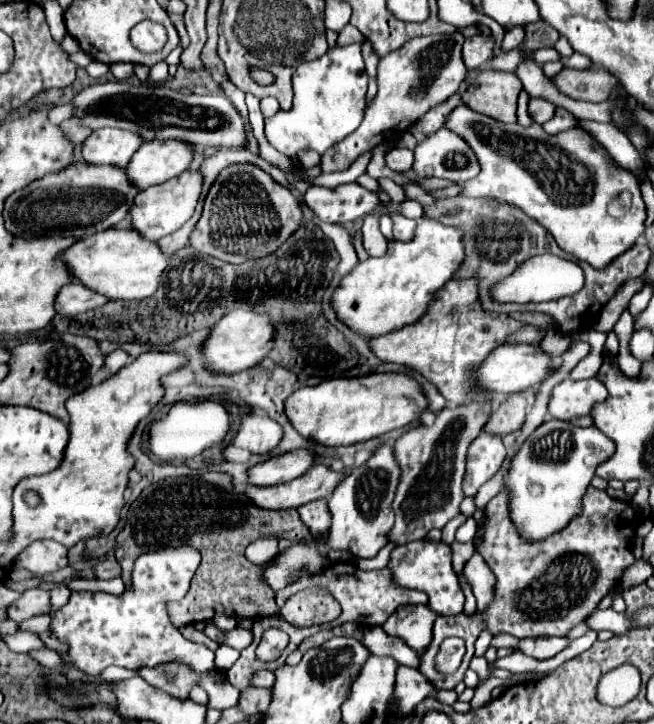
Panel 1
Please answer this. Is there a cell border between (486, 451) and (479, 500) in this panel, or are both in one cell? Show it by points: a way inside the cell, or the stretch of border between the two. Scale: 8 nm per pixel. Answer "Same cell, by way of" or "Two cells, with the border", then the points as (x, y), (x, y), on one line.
Two cells, with the border (474, 497), (484, 483), (487, 483), (494, 475), (501, 471), (504, 461), (509, 456)

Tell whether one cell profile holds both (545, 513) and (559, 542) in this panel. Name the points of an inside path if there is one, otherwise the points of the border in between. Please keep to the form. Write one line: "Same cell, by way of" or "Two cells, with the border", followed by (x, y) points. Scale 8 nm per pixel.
Two cells, with the border (529, 543), (545, 541), (550, 535), (561, 531), (577, 516)

